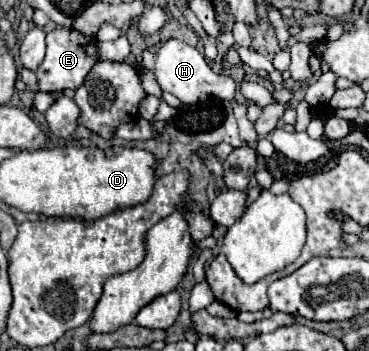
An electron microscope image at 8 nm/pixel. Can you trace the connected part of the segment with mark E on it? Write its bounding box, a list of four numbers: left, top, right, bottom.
[36,28,100,92]

